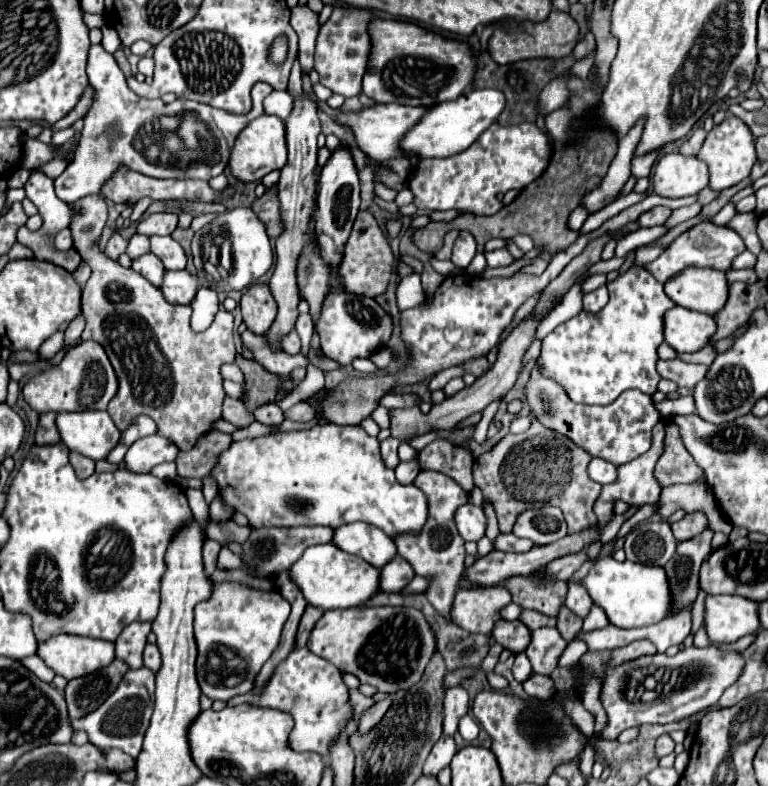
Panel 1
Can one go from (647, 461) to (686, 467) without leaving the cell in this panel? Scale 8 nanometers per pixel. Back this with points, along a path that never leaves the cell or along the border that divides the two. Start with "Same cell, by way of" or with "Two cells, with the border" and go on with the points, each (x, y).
Two cells, with the border (662, 488), (655, 479), (654, 474), (656, 464), (664, 453), (666, 422)

